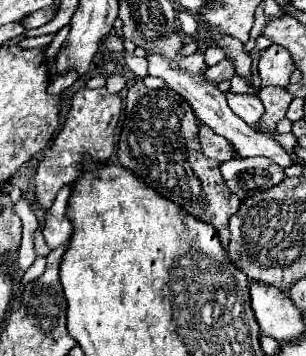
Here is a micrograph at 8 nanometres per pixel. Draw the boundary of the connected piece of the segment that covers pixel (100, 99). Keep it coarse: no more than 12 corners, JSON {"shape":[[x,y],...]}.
{"shape":[[82,88],[38,164],[44,210],[116,148],[120,94]]}

